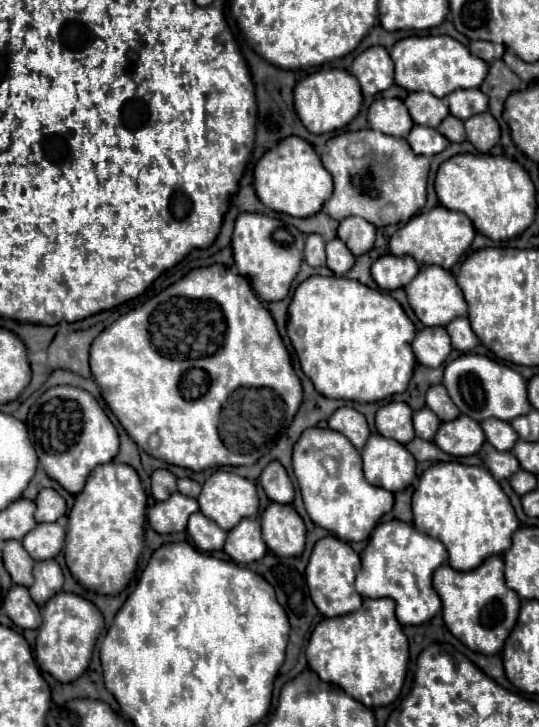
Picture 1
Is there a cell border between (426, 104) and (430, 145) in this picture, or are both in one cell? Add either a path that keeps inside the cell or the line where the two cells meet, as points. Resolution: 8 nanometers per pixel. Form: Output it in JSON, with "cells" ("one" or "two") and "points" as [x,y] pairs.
{"cells":"two","points":[[414,124],[422,124],[423,126],[430,126],[431,128],[437,129]]}

